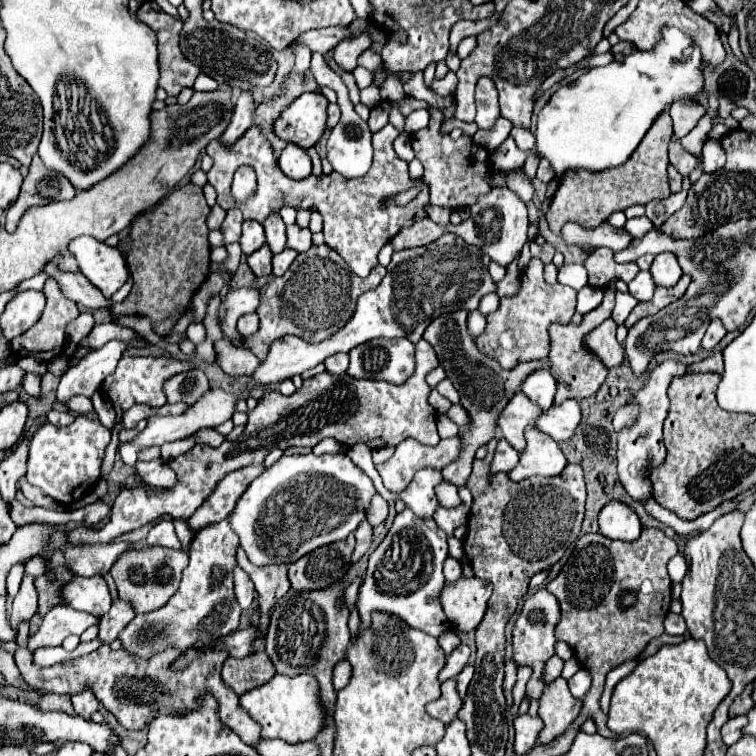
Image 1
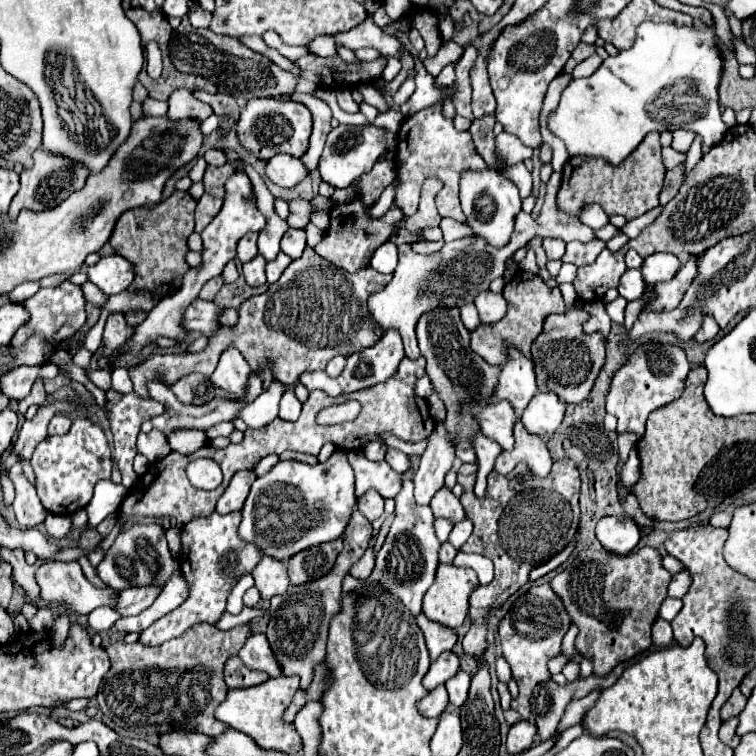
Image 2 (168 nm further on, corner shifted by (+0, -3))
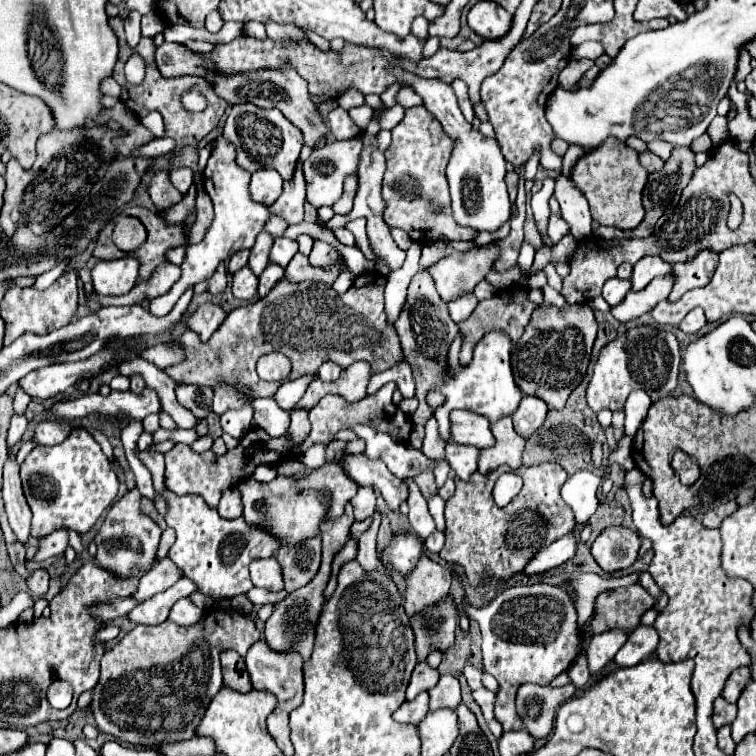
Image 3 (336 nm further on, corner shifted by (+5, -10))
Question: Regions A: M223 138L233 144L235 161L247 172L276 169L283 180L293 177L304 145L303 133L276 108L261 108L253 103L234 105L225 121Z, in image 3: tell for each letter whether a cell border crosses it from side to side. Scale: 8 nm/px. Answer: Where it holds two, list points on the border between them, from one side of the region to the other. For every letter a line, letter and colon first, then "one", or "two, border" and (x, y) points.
A: one

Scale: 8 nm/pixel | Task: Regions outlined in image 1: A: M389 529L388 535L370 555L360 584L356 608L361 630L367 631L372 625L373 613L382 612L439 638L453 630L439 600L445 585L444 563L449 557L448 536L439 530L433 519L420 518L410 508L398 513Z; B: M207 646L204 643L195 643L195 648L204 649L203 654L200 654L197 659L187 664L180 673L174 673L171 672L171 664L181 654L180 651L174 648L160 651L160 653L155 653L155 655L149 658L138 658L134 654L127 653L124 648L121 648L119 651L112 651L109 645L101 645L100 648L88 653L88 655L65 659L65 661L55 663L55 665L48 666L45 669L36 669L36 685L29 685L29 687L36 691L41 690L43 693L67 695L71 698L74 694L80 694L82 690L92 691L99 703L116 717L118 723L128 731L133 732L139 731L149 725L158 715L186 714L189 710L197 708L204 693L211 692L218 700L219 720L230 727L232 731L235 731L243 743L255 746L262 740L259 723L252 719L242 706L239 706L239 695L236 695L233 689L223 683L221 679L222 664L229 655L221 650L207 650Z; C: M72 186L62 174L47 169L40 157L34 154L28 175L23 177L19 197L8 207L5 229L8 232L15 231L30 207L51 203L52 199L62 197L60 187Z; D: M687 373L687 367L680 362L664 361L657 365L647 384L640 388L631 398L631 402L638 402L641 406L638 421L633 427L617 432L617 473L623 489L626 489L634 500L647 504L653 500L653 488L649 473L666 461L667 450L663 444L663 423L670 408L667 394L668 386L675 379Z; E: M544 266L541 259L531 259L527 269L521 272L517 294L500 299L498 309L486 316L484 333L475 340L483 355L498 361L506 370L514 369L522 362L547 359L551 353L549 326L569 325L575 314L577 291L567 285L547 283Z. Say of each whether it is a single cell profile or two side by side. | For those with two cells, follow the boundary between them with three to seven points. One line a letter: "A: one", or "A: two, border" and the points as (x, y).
A: one
B: one
C: one
D: one
E: one

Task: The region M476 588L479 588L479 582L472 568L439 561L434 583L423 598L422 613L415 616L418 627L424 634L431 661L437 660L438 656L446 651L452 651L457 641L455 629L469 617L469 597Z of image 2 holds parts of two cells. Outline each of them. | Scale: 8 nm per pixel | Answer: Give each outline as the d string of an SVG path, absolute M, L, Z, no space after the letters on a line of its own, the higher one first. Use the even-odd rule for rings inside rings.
M439 561L434 583L424 595L422 613L426 618L457 629L469 617L469 597L479 582L474 570Z
M424 613L415 616L418 627L422 630L431 661L437 660L440 654L452 651L457 641L455 629L433 622Z

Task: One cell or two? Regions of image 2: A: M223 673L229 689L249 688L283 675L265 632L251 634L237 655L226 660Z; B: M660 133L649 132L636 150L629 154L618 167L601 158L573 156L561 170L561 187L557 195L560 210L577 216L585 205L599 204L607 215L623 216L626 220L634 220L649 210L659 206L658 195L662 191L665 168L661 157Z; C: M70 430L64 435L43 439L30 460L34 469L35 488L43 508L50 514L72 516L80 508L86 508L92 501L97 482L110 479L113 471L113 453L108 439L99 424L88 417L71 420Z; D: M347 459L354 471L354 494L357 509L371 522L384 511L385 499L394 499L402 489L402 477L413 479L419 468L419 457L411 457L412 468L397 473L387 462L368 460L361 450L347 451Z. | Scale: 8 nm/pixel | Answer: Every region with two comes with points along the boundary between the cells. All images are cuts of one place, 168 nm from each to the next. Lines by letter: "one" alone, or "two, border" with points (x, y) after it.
A: two, border (237, 654), (244, 663), (262, 671), (269, 678)
B: one
C: one
D: two, border (357, 499), (371, 488), (384, 499)

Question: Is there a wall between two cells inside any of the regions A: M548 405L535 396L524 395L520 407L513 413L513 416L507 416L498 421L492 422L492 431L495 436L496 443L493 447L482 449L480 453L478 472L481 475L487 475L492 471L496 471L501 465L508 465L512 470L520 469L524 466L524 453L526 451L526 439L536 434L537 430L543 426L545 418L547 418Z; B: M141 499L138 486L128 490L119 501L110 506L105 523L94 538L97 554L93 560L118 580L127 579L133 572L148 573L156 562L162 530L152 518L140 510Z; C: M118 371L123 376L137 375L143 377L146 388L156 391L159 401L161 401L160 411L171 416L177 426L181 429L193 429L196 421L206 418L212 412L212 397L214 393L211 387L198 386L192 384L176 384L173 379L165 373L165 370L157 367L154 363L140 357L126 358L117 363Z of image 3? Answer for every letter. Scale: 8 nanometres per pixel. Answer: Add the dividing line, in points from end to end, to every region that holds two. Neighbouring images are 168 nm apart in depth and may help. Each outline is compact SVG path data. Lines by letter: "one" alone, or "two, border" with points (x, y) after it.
A: two, border (512, 416), (513, 428), (525, 439)
B: one
C: two, border (176, 384), (174, 389), (176, 399), (198, 419)

